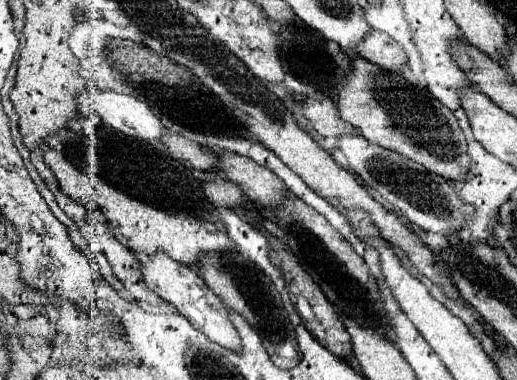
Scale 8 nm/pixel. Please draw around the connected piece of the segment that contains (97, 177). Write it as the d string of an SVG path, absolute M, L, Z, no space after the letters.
M62 130L58 132L56 136L50 136L48 142L44 144L44 162L52 168L52 172L56 174L58 182L60 182L60 190L64 194L68 194L72 200L76 202L82 202L86 206L94 206L94 208L100 208L104 212L104 216L108 218L108 226L112 230L112 234L132 252L136 254L148 254L148 252L164 252L168 256L172 256L172 260L180 262L180 264L188 264L188 266L196 266L200 256L202 254L210 254L210 252L232 252L236 248L232 248L230 240L228 240L228 232L224 228L224 222L220 220L220 214L218 214L218 208L204 196L204 188L202 188L202 182L190 172L186 170L178 160L174 160L168 152L164 150L156 150L156 146L152 144L146 144L146 142L140 142L140 140L132 140L132 138L126 138L122 134L82 134L82 132L74 132L74 130Z

